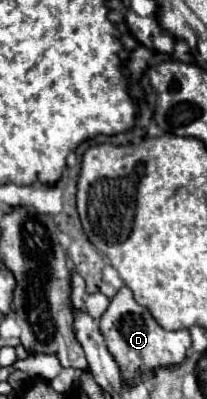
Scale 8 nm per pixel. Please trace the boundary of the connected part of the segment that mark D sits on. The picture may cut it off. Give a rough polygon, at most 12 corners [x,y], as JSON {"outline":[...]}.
{"outline":[[129,287],[111,299],[99,331],[123,383],[175,367],[187,329],[165,331]]}

